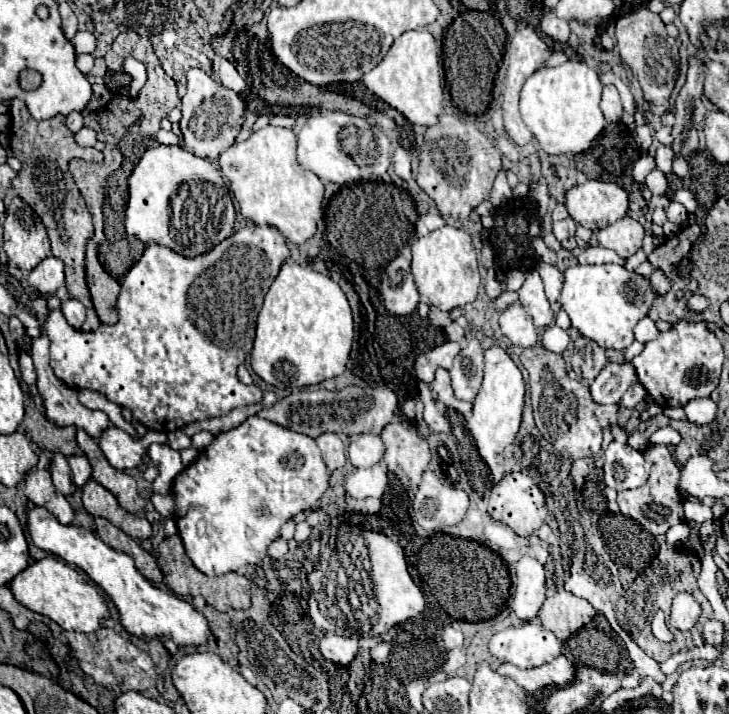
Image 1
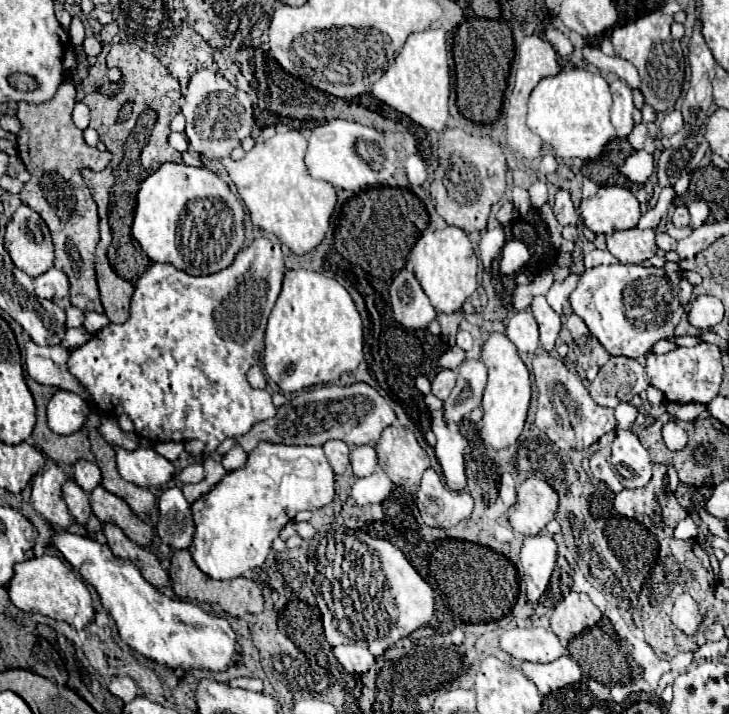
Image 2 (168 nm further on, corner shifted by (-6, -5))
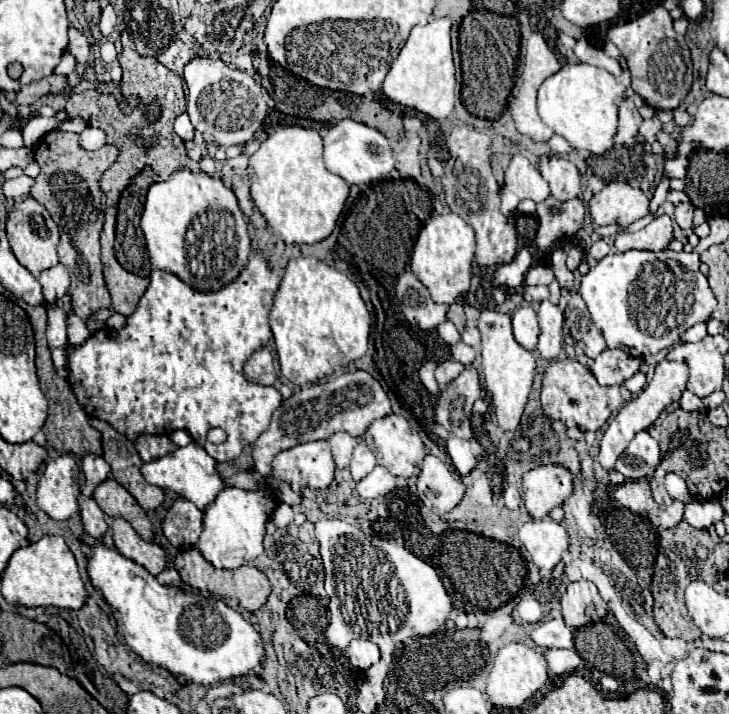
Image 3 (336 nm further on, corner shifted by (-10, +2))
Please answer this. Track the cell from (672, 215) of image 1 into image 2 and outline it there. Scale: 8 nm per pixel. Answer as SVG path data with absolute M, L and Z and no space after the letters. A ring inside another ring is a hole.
M685 205L675 207L675 211L671 215L671 221L673 221L675 227L687 227L689 225L689 211L687 211L687 207Z

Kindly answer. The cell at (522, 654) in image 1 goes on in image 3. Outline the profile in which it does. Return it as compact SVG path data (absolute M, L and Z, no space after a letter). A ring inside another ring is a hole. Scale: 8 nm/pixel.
M561 618L537 622L529 632L529 640L539 648L573 648L573 632Z

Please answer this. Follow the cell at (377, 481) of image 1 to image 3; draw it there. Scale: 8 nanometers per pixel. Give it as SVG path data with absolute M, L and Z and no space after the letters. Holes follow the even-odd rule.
M377 466L369 476L357 482L357 492L365 500L385 496L387 492L391 492L391 488L395 488L395 476L383 466Z

